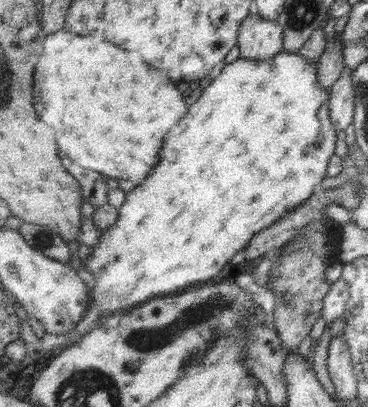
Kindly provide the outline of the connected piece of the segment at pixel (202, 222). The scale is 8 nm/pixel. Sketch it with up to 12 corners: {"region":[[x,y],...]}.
{"region":[[240,57],[167,133],[84,315],[217,277],[337,147],[318,63]]}

